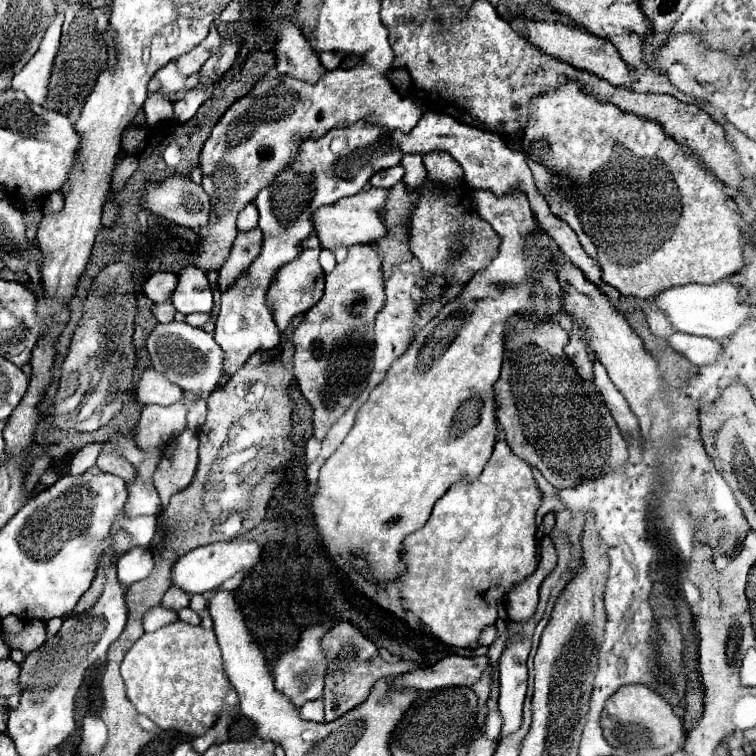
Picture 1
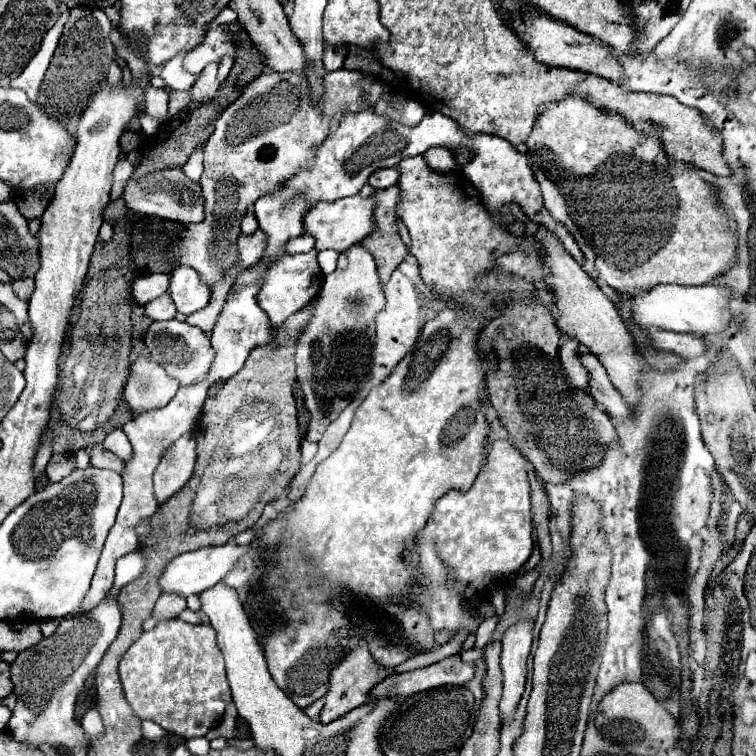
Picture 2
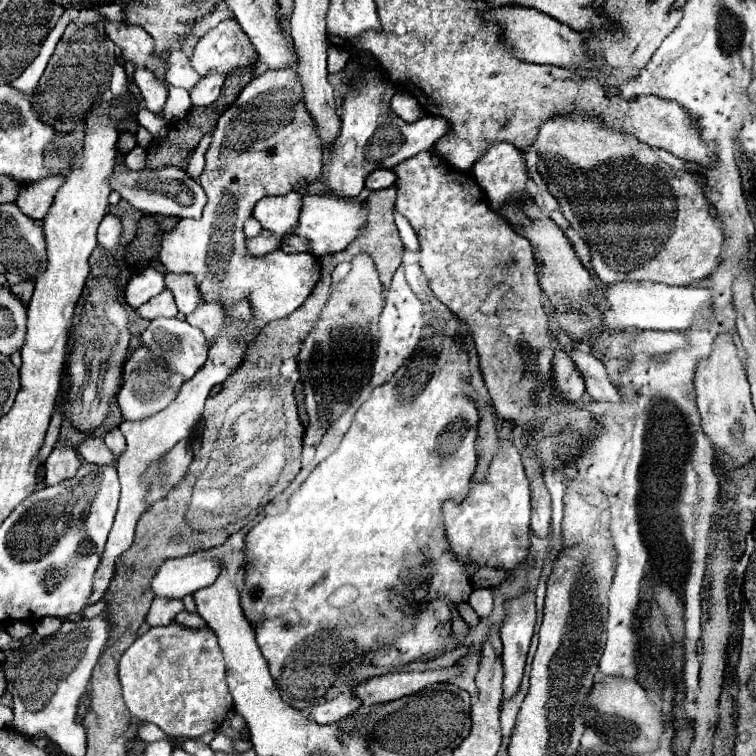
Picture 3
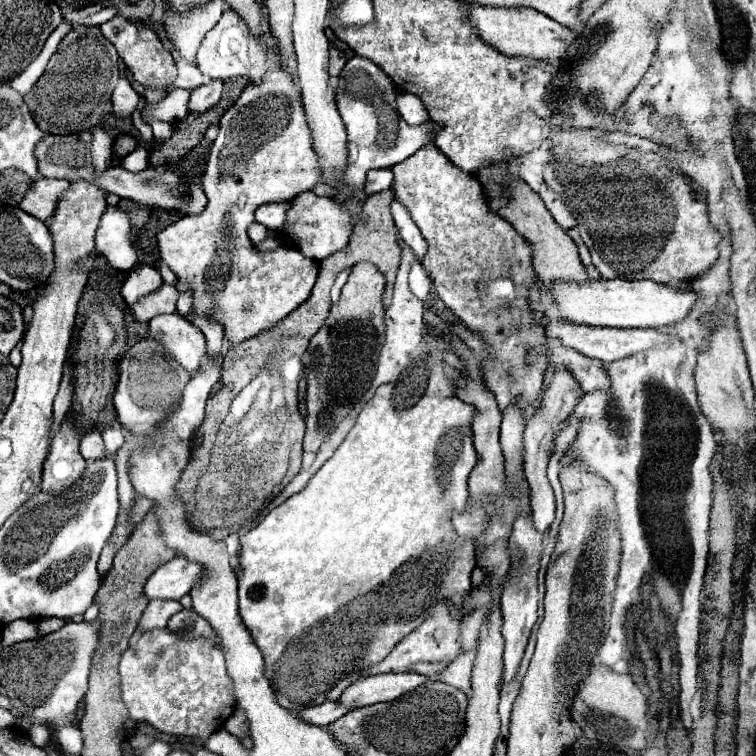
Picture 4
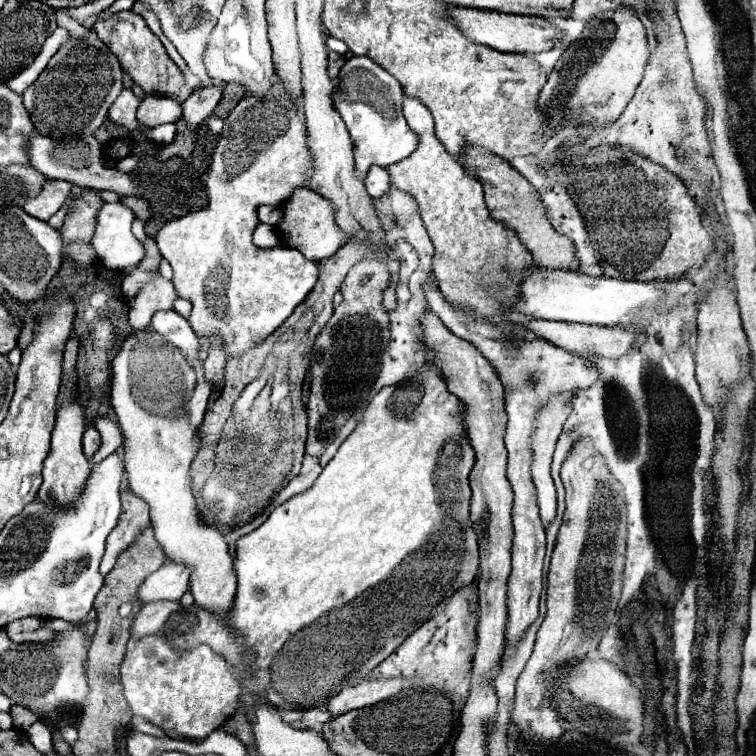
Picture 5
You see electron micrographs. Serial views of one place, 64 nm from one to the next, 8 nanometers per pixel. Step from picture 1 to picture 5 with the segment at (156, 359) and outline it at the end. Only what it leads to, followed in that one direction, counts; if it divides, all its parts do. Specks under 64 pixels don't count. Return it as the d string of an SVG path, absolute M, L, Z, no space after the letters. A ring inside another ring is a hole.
M174 310L156 312L150 322L150 330L162 334L166 342L174 344L182 352L182 356L188 360L188 364L192 364L202 350L202 342L192 330L192 326L188 324L188 320Z

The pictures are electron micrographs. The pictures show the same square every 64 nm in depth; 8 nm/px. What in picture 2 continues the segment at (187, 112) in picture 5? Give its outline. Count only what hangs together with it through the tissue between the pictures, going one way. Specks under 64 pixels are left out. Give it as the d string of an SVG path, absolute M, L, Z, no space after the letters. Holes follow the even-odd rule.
M224 56L224 60L220 60L218 64L208 64L204 68L204 72L200 72L198 80L192 86L192 98L198 102L212 100L216 96L218 86L228 76L232 64L234 64L234 58L230 58L230 56Z

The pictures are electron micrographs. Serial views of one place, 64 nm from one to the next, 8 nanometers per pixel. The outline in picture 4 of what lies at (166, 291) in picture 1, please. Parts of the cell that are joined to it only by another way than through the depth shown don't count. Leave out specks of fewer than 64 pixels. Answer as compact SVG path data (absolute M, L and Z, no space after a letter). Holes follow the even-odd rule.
M136 266L128 274L128 278L126 278L124 286L122 286L122 296L124 296L126 304L132 306L140 298L156 292L160 286L162 286L162 276L160 276L160 272L156 268L152 268L152 266Z

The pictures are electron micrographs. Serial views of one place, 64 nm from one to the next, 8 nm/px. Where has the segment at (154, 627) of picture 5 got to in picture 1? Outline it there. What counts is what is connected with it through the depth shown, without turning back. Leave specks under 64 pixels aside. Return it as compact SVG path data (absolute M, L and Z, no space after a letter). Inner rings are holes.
M172 586L172 588L168 588L168 592L164 594L162 604L164 604L166 608L174 608L174 610L178 612L178 610L182 610L182 608L186 608L186 606L190 604L190 594L184 592L184 590L180 590L180 588L176 588L176 586Z

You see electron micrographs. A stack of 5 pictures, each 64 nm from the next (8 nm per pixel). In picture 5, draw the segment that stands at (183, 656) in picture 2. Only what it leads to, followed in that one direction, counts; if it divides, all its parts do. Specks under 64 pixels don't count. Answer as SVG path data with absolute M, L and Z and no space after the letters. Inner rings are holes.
M162 634L144 636L132 652L126 652L120 664L120 676L132 714L146 718L170 736L176 732L182 738L204 740L210 732L222 728L238 710L240 682L234 678L226 660L206 644L192 650L178 650Z

